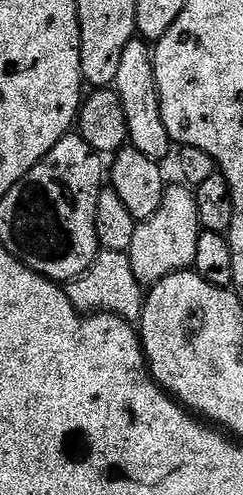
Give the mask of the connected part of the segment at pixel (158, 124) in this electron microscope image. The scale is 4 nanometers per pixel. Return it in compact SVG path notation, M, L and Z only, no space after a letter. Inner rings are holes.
M135 37L127 45L127 49L123 49L115 90L119 101L123 101L123 113L127 113L128 146L143 153L143 157L165 161L169 150L174 150L175 144L163 125L163 113L159 105L159 89L155 85L153 47L146 40Z

